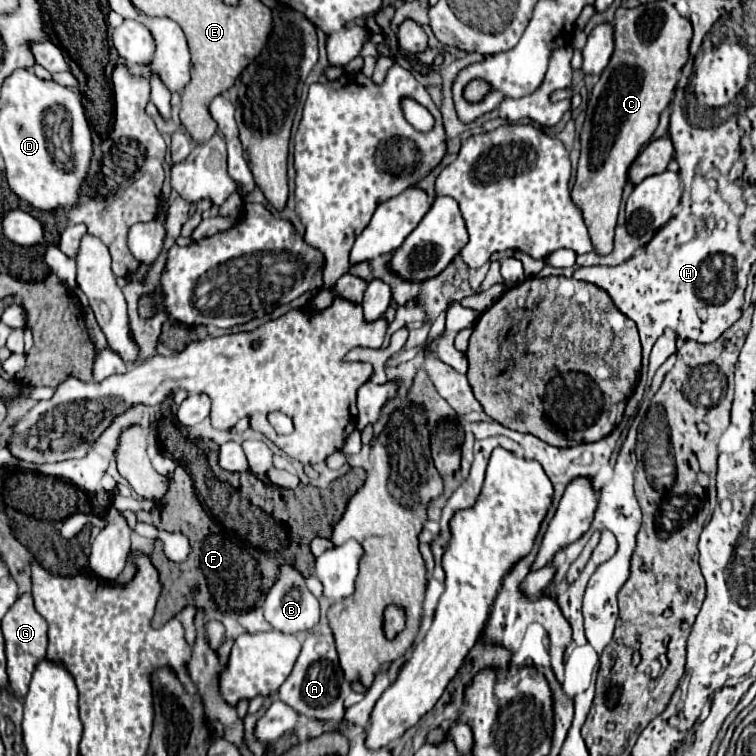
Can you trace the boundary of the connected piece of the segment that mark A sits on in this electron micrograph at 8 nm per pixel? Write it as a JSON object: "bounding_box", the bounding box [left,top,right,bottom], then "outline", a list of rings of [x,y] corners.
{"bounding_box":[279,634,351,722],"outline":[[[307,634],[293,672],[287,676],[287,680],[279,688],[279,700],[291,706],[301,716],[339,722],[345,714],[343,700],[349,692],[351,692],[351,686],[343,678],[333,634]]]}

